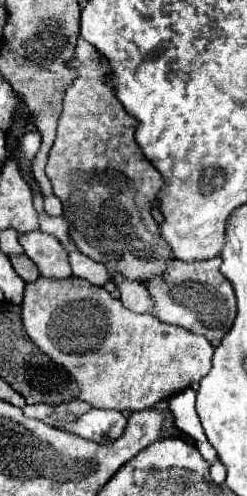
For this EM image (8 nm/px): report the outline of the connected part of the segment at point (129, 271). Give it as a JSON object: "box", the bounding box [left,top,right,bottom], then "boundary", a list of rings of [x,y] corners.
{"box":[47,38,173,282],"boundary":[[[79,38],[77,42],[73,68],[77,70],[77,78],[69,84],[63,100],[63,114],[59,118],[57,140],[47,162],[47,176],[51,178],[55,196],[59,196],[65,204],[63,214],[69,220],[71,238],[77,244],[77,248],[95,262],[105,264],[111,276],[121,274],[127,280],[147,282],[153,276],[161,276],[173,262],[171,246],[167,246],[165,238],[161,238],[159,224],[153,218],[157,194],[165,184],[163,176],[151,166],[151,162],[143,156],[139,144],[135,142],[137,120],[129,116],[123,104],[117,100],[113,86],[109,82],[109,66],[105,58],[99,52],[95,52],[93,46],[87,44],[83,38]]]}

